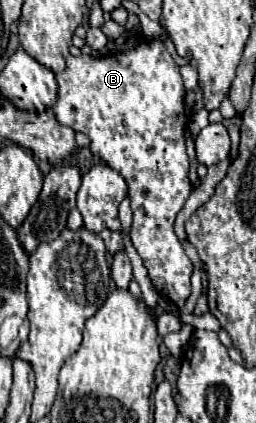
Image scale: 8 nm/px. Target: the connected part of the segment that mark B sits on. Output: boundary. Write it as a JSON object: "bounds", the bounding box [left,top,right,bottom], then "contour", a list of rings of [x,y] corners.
{"bounds":[53,40,193,308],"contour":[[[139,40],[135,48],[119,52],[115,56],[69,56],[67,68],[57,74],[57,84],[59,96],[57,104],[53,106],[57,122],[73,128],[75,132],[87,134],[91,140],[93,156],[105,160],[127,180],[133,208],[133,224],[129,230],[129,238],[137,254],[143,258],[143,264],[149,270],[149,278],[155,290],[163,298],[171,300],[175,306],[183,308],[187,298],[191,296],[193,264],[173,232],[173,222],[177,212],[189,198],[193,186],[189,182],[189,160],[183,136],[189,112],[183,102],[185,88],[183,78],[179,74],[179,66],[175,66],[171,54],[165,50],[161,40]]]}

